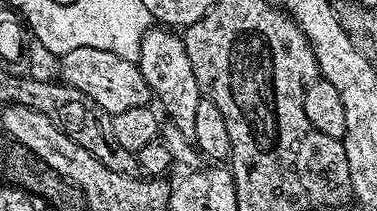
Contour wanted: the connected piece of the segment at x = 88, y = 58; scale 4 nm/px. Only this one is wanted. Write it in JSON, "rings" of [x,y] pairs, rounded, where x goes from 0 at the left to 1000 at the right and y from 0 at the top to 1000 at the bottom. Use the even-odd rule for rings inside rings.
{"rings":[[[194,227],[194,246],[164,261],[159,294],[167,294],[156,313],[167,346],[164,384],[225,436],[225,455],[247,455],[247,474],[257,474],[257,493],[268,493],[268,512],[294,545],[332,531],[337,512],[374,512],[403,479],[406,436],[350,280],[279,246],[268,227]]]}

